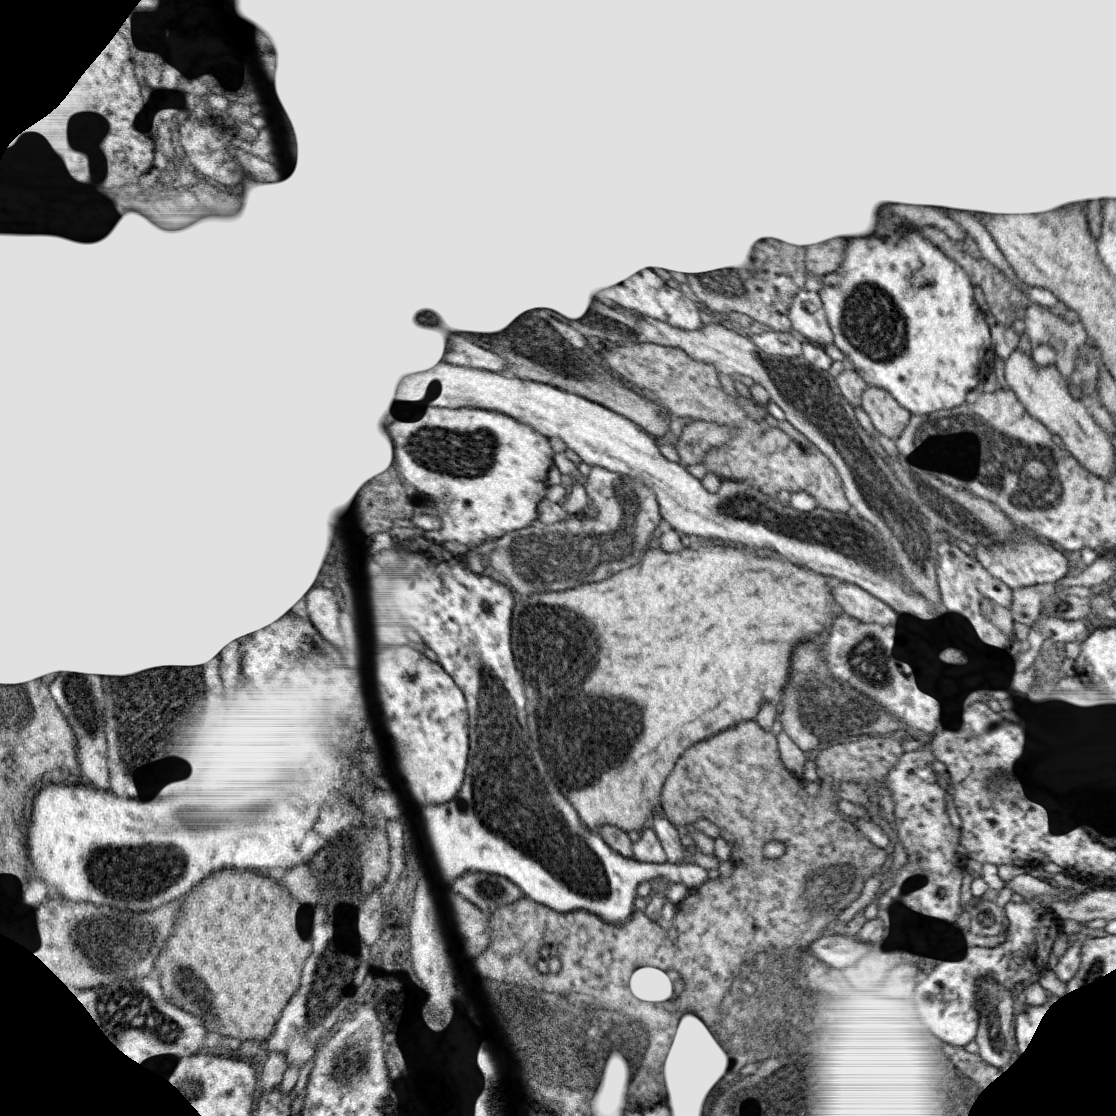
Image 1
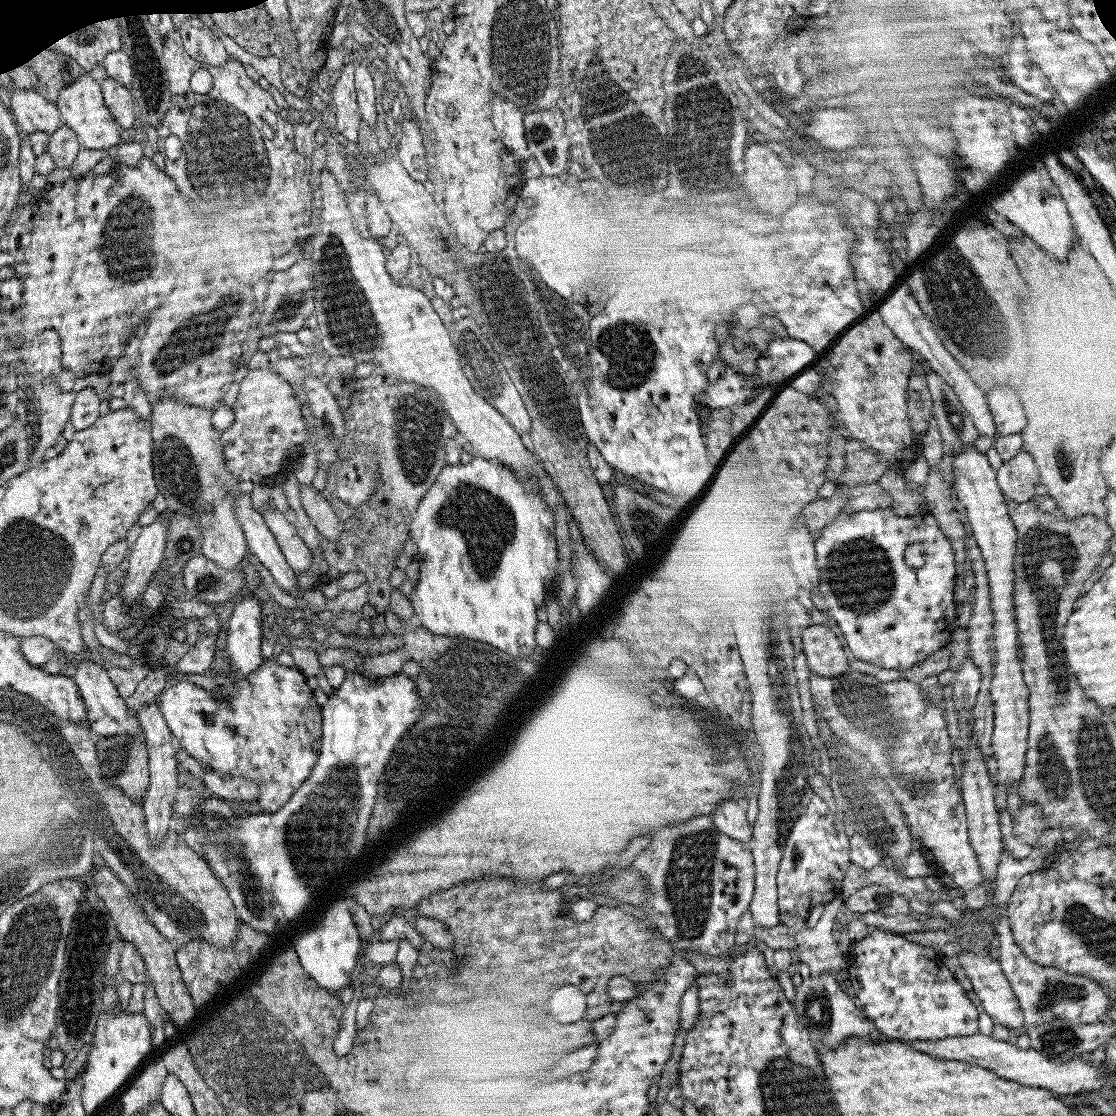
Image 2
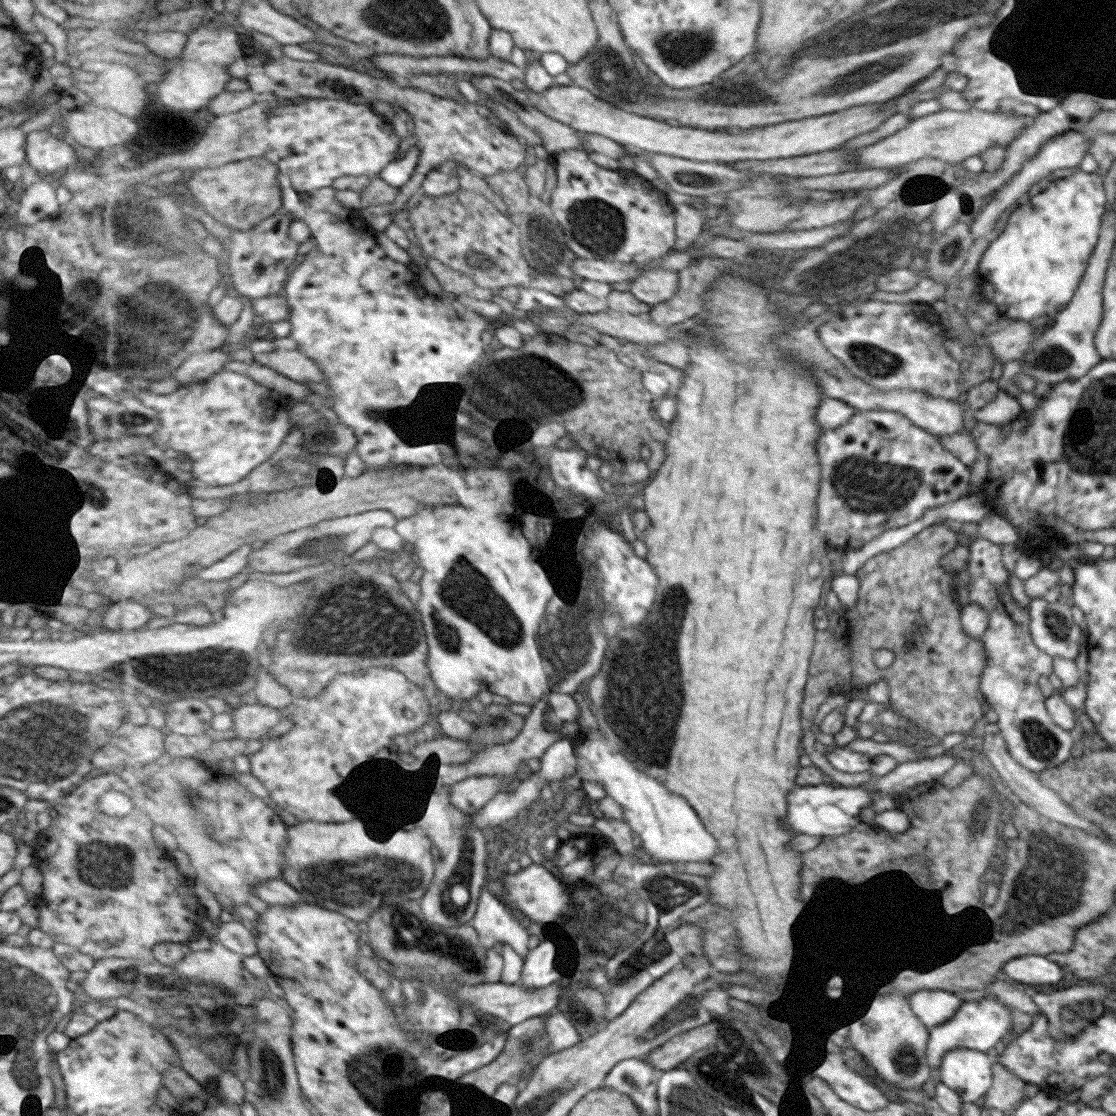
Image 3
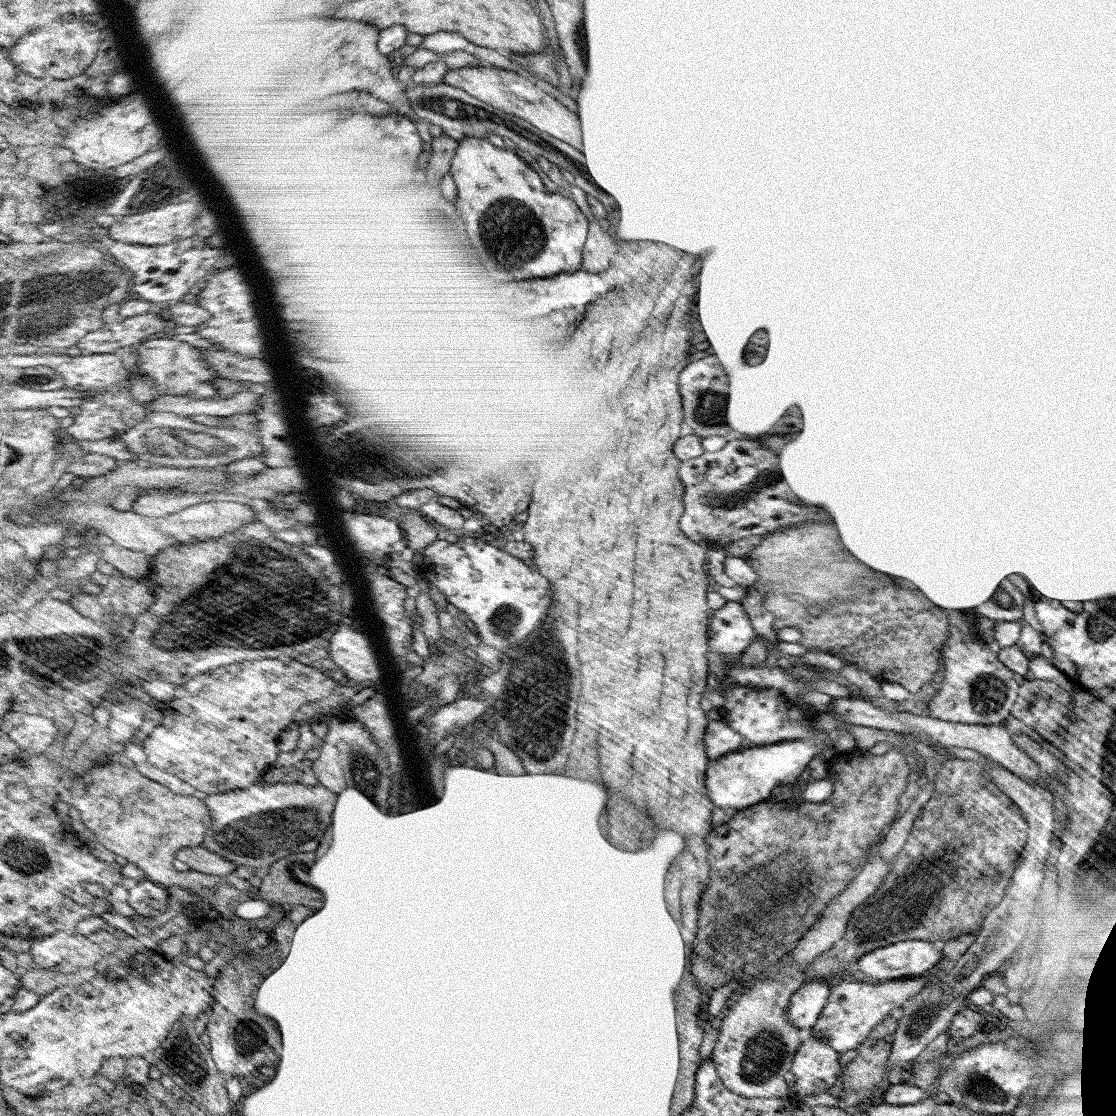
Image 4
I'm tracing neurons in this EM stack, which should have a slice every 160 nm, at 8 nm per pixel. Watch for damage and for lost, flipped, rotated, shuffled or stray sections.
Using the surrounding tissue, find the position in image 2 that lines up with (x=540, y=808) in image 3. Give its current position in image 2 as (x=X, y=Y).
(x=325, y=648)

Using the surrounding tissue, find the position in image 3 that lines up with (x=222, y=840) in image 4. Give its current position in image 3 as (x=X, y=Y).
(x=316, y=880)

